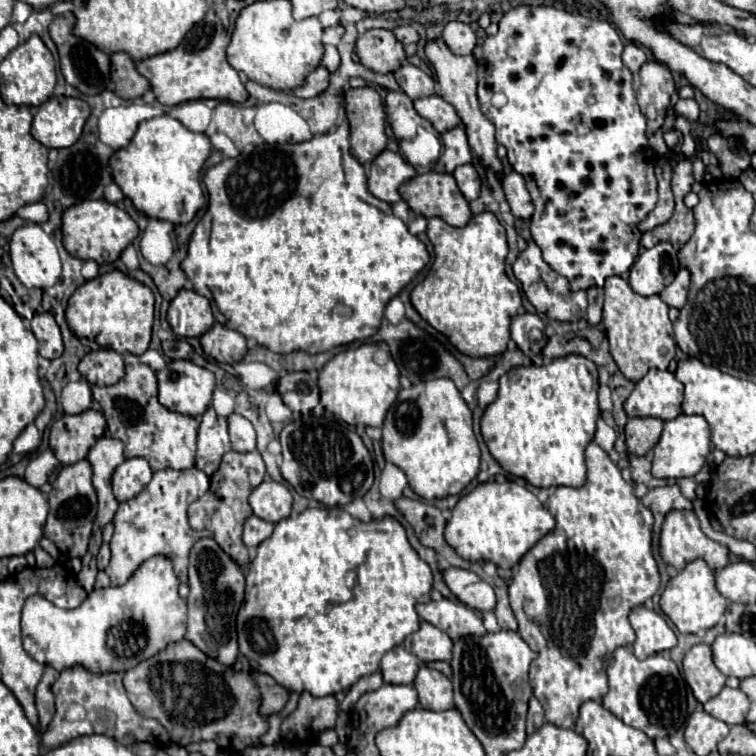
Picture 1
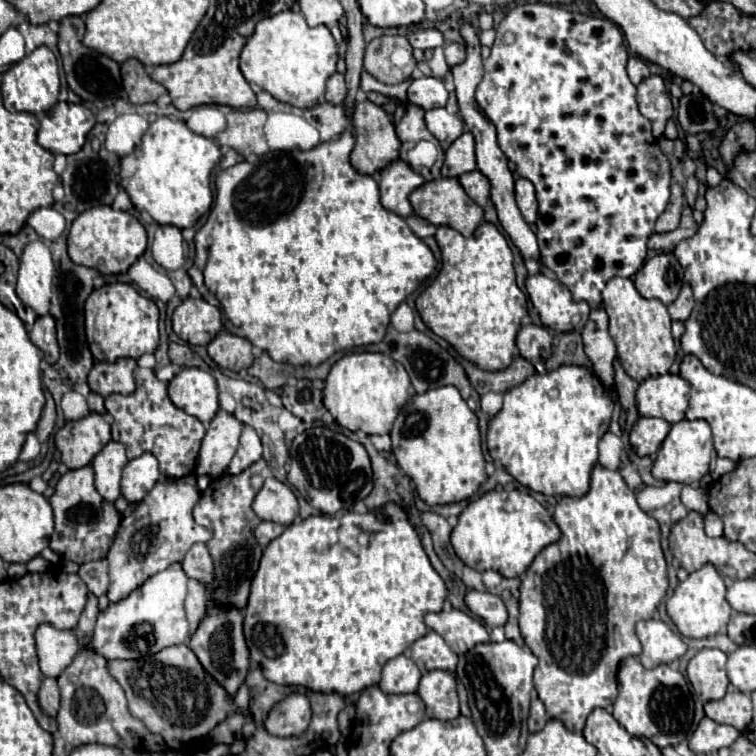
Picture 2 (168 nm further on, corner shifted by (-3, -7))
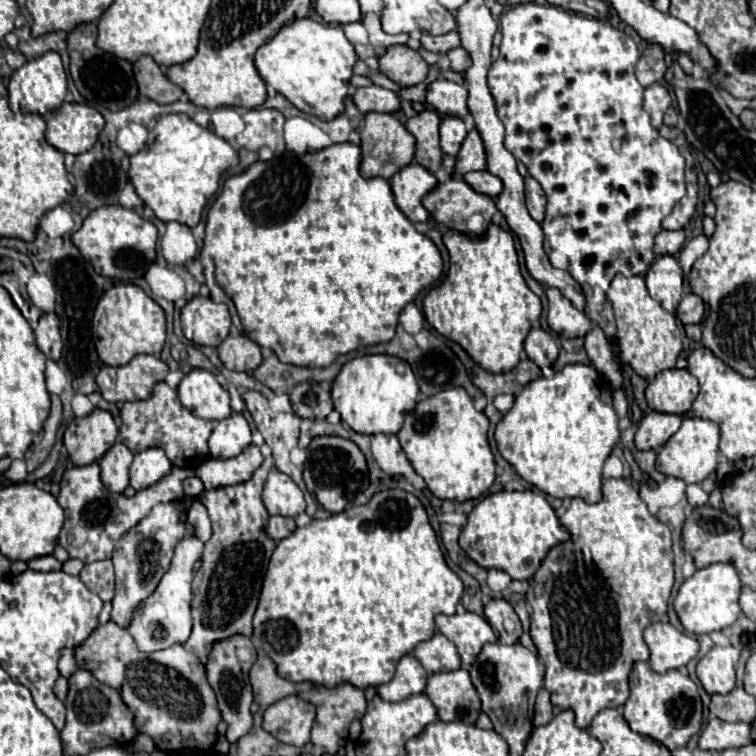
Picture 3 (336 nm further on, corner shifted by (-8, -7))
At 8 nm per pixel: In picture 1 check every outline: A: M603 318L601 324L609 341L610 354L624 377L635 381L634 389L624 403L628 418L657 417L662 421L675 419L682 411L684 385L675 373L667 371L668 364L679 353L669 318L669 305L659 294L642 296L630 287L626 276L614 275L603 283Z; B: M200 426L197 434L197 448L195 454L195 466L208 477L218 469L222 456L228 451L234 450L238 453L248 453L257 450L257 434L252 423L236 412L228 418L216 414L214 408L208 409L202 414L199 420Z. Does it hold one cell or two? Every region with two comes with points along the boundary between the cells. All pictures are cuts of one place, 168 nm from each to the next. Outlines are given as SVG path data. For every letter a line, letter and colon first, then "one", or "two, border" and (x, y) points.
A: two, border (666, 370), (651, 367), (635, 382)
B: two, border (227, 418), (228, 438), (231, 449)

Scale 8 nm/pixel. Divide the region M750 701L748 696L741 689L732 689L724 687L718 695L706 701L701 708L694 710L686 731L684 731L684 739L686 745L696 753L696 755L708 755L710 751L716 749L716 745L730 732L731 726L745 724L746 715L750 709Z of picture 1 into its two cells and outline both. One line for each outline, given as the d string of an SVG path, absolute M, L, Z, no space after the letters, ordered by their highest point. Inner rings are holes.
M724 687L718 695L702 704L701 708L712 717L724 721L728 726L734 726L745 724L750 705L744 691L738 688Z
M702 708L694 710L686 731L684 739L686 745L696 753L696 755L708 755L710 751L716 749L716 745L730 732L731 726L724 721L712 717Z

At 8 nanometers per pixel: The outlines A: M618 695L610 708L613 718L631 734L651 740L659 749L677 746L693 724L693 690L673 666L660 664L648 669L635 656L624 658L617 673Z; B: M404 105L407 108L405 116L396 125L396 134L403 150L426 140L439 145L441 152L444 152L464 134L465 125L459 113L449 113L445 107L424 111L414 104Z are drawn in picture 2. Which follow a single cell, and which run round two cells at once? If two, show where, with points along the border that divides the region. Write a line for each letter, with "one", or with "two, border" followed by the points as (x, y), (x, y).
A: one
B: two, border (424, 111), (423, 124), (438, 144)

